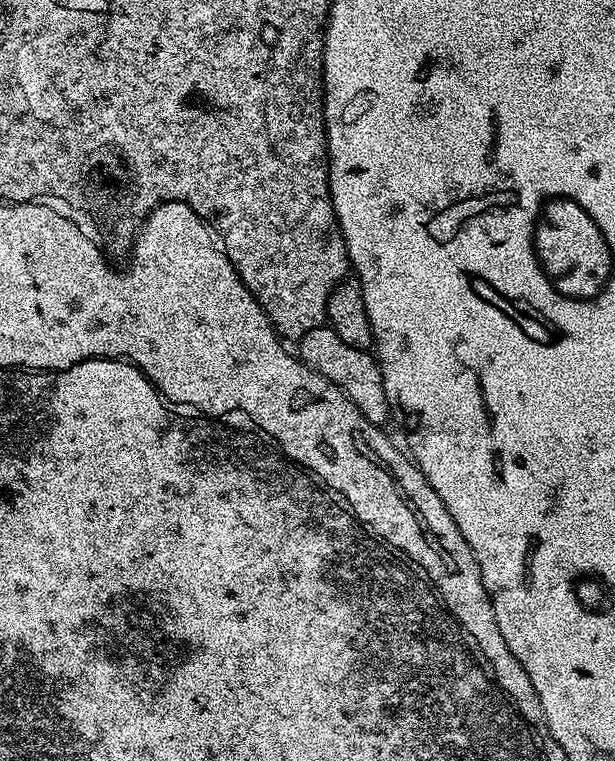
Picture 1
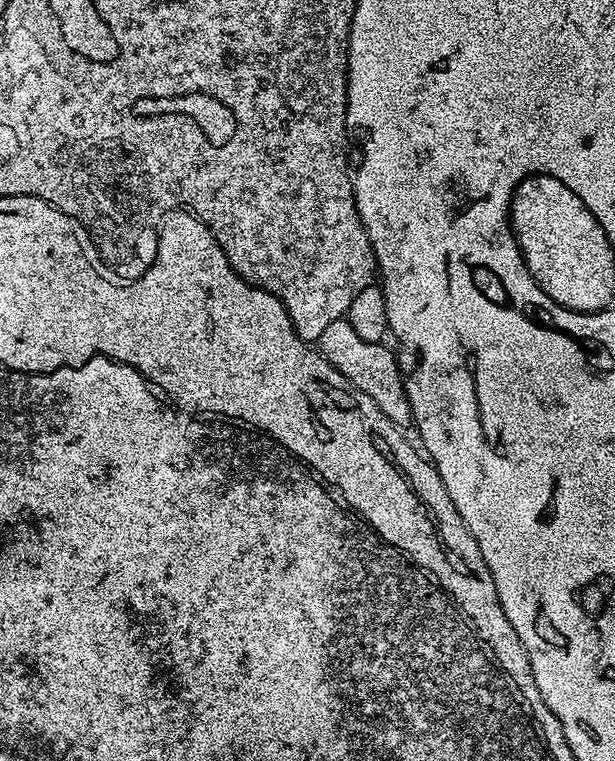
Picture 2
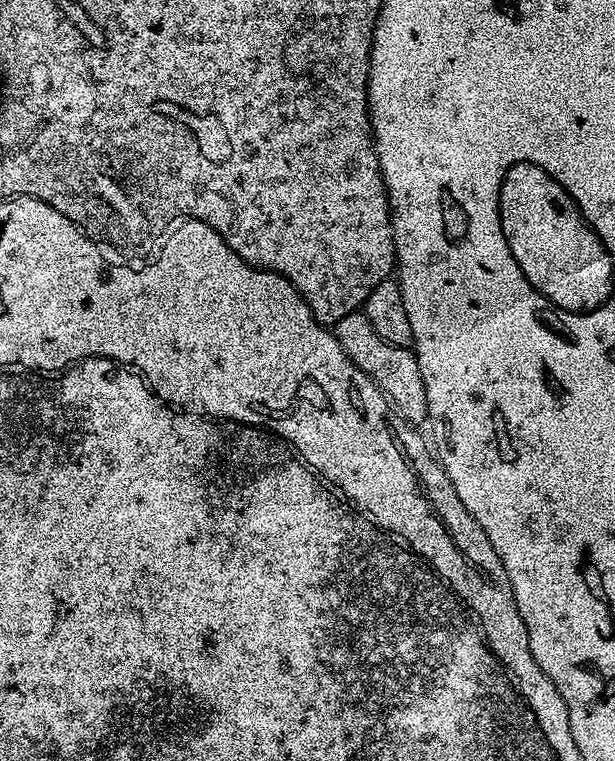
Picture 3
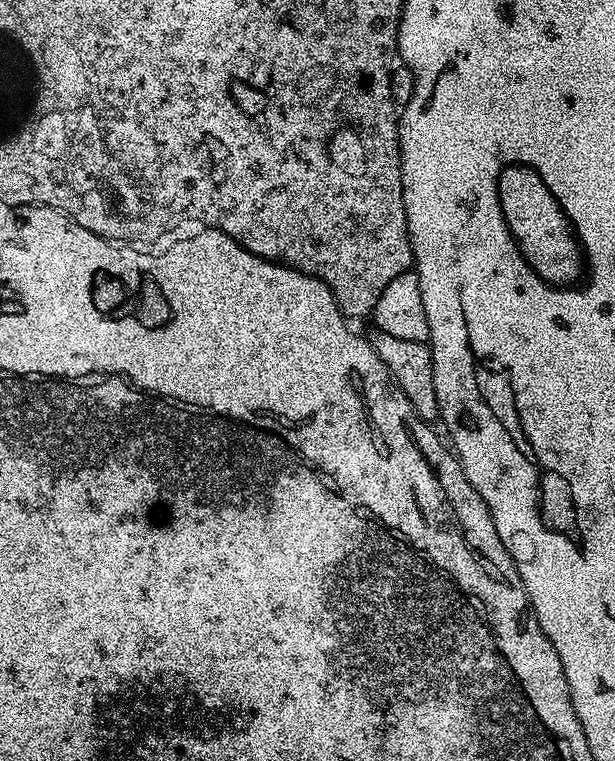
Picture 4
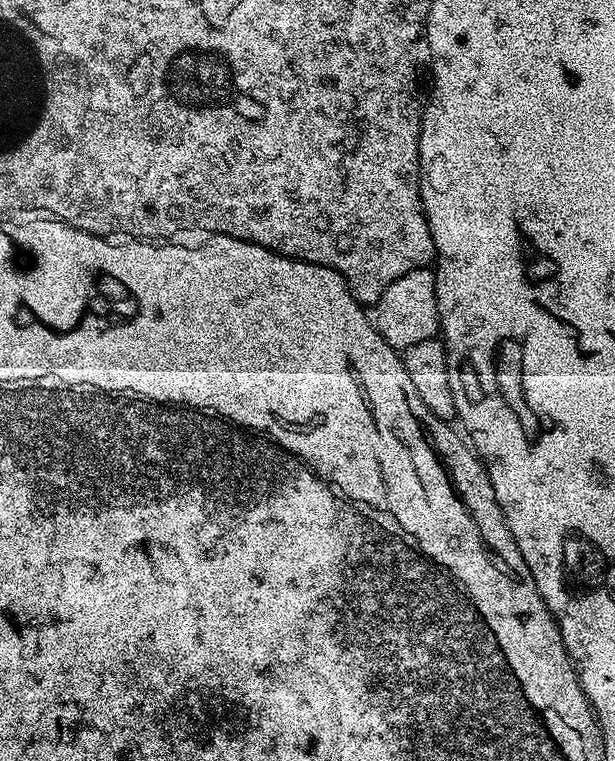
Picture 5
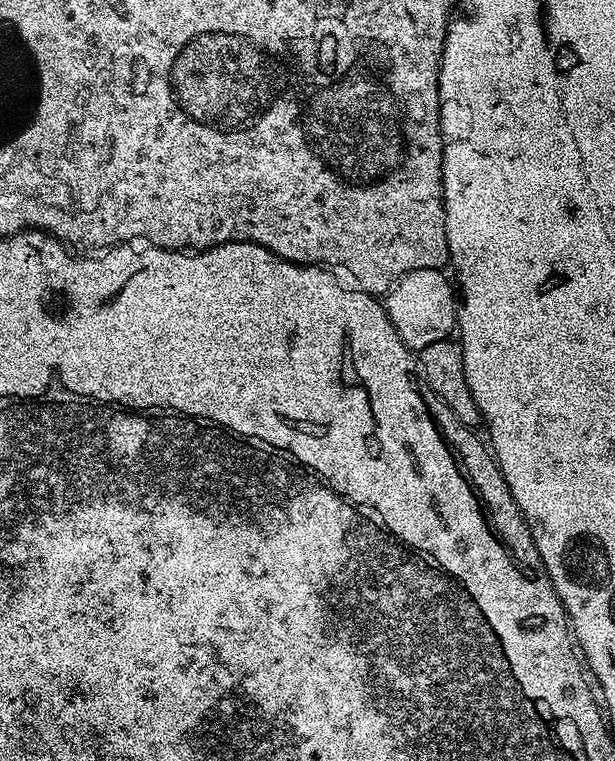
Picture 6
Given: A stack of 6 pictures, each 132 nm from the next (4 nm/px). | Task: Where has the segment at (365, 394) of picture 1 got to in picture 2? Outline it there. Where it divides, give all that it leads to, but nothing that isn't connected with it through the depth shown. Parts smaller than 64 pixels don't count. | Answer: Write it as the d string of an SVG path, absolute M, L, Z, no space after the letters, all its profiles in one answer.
M345 318L326 326L318 341L318 350L326 358L326 362L330 362L330 366L334 366L338 374L342 374L342 378L362 390L362 394L374 398L374 406L378 406L378 410L382 410L382 414L386 414L386 418L390 418L396 428L404 430L412 424L410 402L404 389L406 380L400 371L400 363L396 360L396 352L386 345L384 342L375 344L364 341Z

